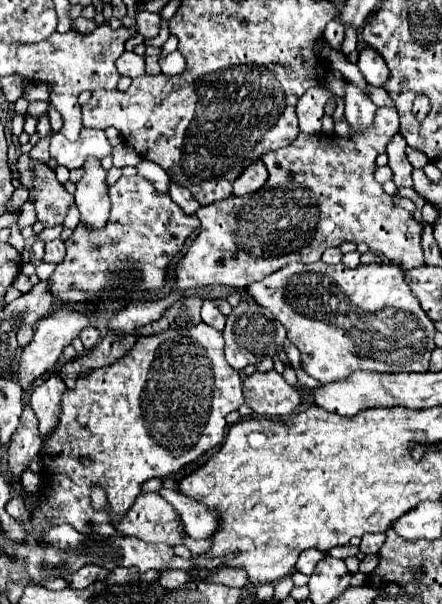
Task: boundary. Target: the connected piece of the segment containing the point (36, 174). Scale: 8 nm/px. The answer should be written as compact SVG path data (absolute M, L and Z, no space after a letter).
M28 154L20 156L20 160L16 164L16 170L20 172L20 182L24 186L28 186L30 196L34 198L38 220L44 226L62 224L70 206L74 204L74 198L56 180L54 170L50 170L46 164L32 162L28 158Z

